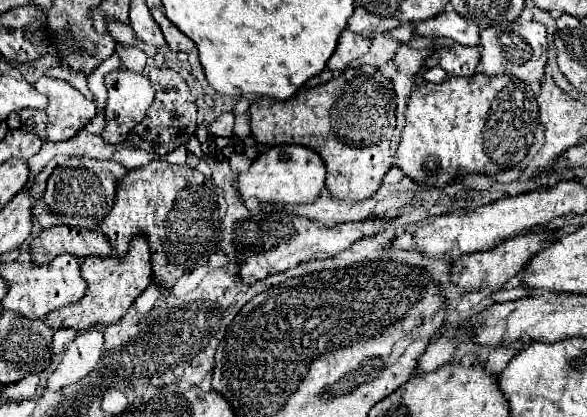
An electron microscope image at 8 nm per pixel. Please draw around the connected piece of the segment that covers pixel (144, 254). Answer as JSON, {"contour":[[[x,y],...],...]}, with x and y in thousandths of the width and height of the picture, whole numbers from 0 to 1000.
{"contour":[[[235,559],[221,578],[221,597],[211,616],[187,612],[187,616],[147,616],[140,626],[140,664],[150,679],[147,707],[119,731],[119,736],[102,736],[89,751],[78,755],[75,775],[82,775],[85,789],[102,789],[102,784],[123,784],[129,794],[147,794],[160,779],[187,779],[201,770],[228,727],[228,717],[252,688],[259,674],[259,635],[256,635],[256,592],[249,578],[249,564]]]}

